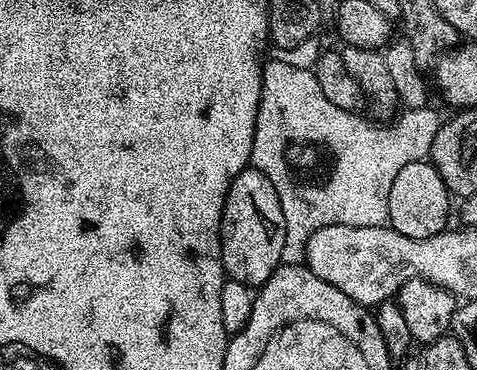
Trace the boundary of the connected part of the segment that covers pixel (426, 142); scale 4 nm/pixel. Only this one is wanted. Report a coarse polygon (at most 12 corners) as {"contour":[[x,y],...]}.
{"contour":[[267,59],[250,164],[276,186],[282,264],[324,226],[388,221],[429,157],[434,106],[395,128]]}

